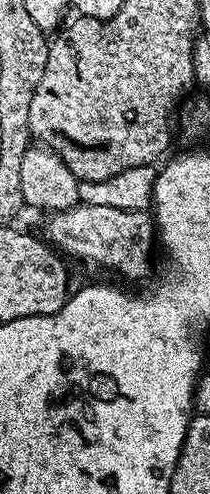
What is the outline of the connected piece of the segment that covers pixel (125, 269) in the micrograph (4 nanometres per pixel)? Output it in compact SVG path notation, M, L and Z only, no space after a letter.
M79 204L58 213L51 213L48 219L50 223L46 230L50 233L49 241L56 242L64 251L83 258L86 262L95 262L98 266L111 266L116 273L123 274L126 278L142 278L149 272L150 249L156 246L153 213L124 208L100 208L100 204Z

